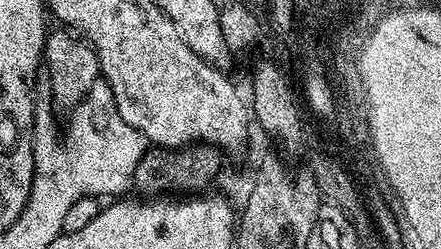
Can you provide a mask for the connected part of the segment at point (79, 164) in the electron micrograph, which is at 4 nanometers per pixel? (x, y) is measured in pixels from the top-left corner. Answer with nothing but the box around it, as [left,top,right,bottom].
[63,80,149,197]

